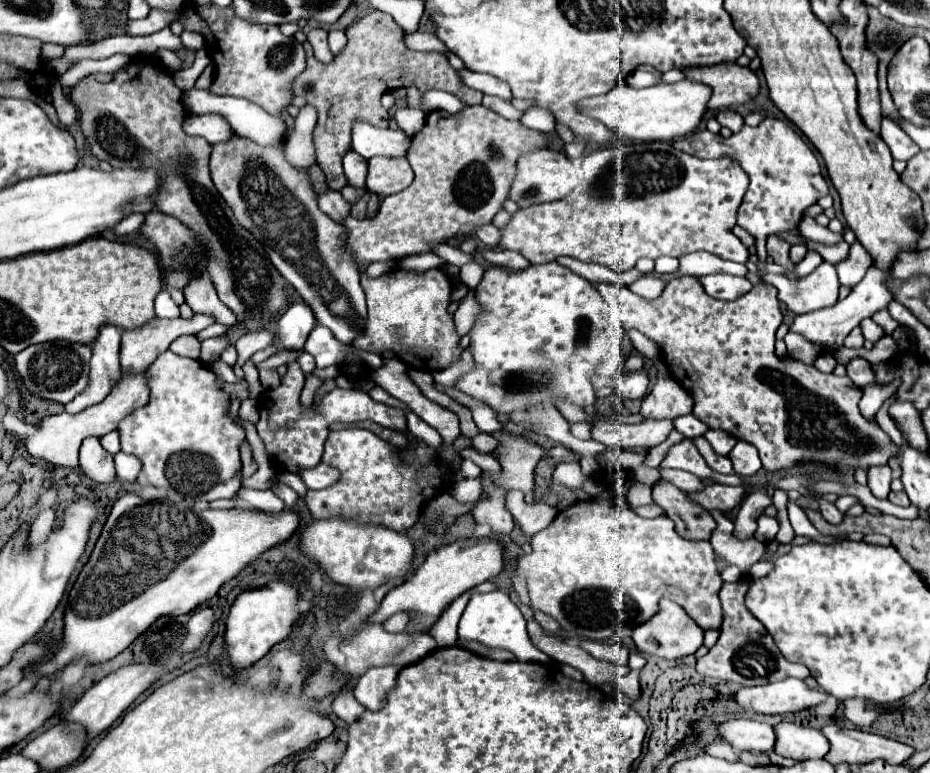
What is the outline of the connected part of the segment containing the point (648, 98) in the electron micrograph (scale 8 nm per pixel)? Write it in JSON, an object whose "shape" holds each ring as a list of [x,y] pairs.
{"shape":[[[677,81],[677,83],[655,83],[645,89],[631,89],[625,83],[617,83],[607,95],[589,97],[579,101],[579,109],[615,129],[621,137],[637,139],[637,141],[671,141],[677,137],[685,137],[695,131],[701,123],[707,103],[711,97],[711,89],[699,81]]]}

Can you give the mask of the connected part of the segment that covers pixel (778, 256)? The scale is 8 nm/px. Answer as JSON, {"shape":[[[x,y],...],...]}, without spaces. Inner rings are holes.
{"shape":[[[773,235],[773,237],[767,237],[767,253],[773,257],[773,261],[789,271],[795,269],[795,263],[791,261],[789,257],[789,243],[783,241],[781,237]]]}

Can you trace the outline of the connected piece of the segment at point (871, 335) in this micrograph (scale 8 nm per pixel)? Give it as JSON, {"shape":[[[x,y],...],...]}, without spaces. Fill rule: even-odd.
{"shape":[[[866,318],[860,323],[860,327],[865,340],[876,343],[885,336],[881,326],[873,321],[872,318]]]}

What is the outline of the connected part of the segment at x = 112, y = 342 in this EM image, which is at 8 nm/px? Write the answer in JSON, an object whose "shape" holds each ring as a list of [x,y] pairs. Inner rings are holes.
{"shape":[[[101,325],[99,335],[93,343],[89,389],[69,401],[65,407],[67,413],[79,413],[95,403],[101,403],[111,391],[111,379],[119,375],[119,339],[121,329],[115,325]]]}

